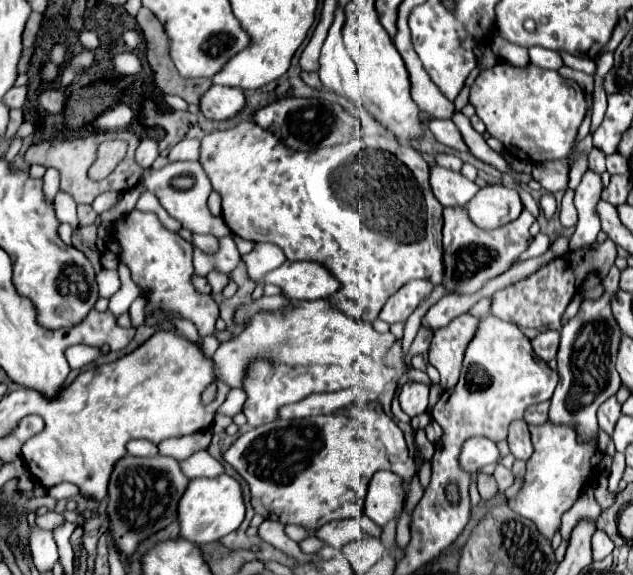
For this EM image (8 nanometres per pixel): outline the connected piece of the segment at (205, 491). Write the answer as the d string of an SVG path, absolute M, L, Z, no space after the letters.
M221 474L217 478L195 478L185 488L179 508L177 508L177 520L181 528L181 536L203 546L221 540L225 534L239 528L239 524L245 518L245 504L241 486L237 480L233 480L227 474Z

